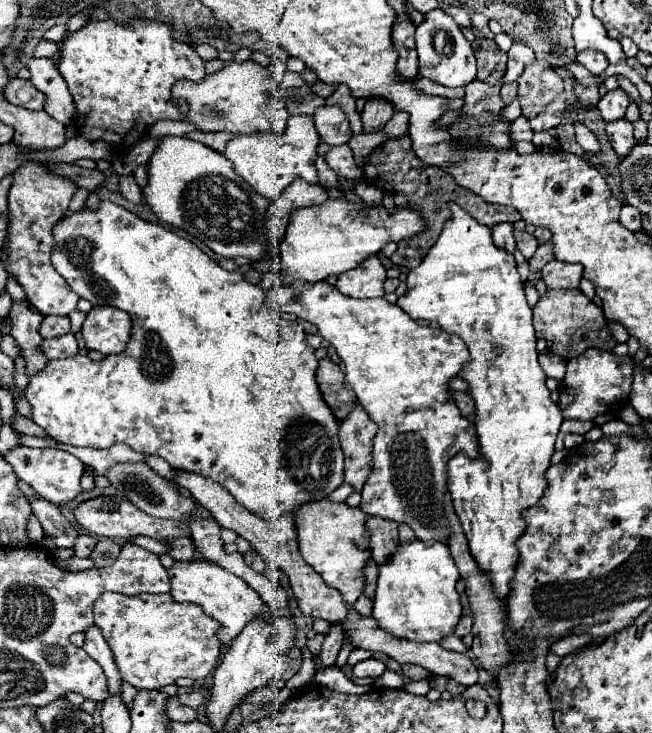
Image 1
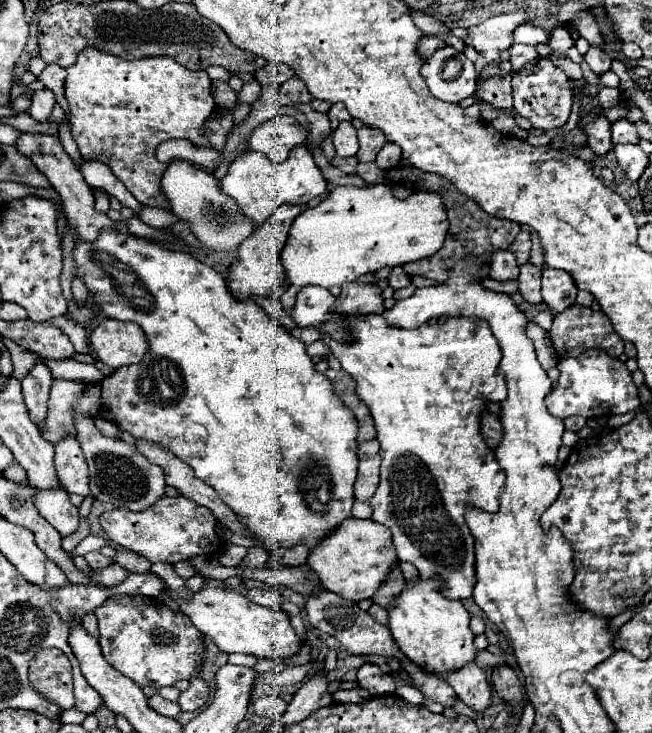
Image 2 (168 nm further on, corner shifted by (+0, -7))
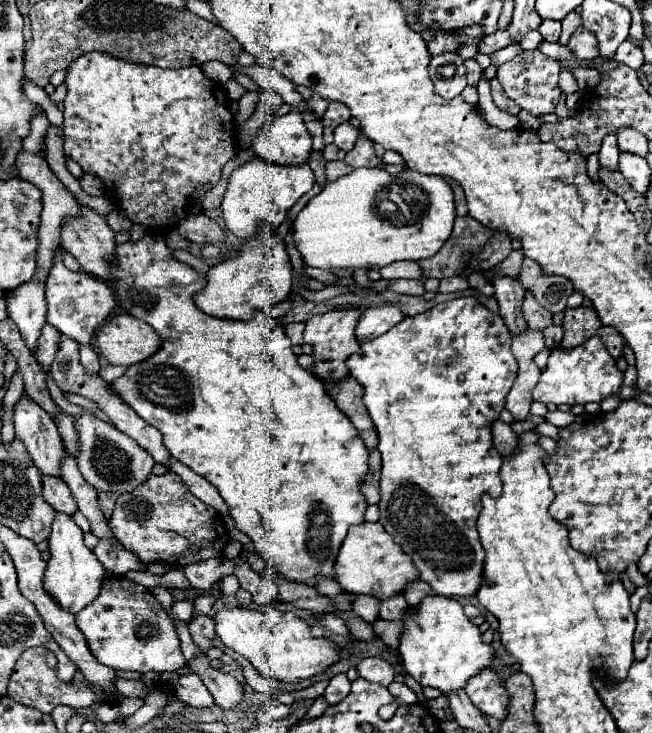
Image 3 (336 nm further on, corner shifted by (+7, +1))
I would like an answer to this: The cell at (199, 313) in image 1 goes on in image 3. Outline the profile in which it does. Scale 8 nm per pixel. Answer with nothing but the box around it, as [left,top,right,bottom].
[108,235,368,585]

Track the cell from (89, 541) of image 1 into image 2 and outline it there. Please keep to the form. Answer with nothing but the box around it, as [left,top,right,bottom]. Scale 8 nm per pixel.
[85,551,113,569]

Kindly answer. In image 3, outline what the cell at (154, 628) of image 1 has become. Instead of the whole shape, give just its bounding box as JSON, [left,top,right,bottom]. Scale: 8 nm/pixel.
[76,577,186,675]

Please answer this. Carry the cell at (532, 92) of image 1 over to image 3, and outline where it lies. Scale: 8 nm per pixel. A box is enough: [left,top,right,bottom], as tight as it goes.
[496,49,562,117]

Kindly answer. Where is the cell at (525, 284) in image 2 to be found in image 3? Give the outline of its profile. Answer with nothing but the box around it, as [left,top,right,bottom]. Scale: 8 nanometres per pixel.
[522,291,552,329]

